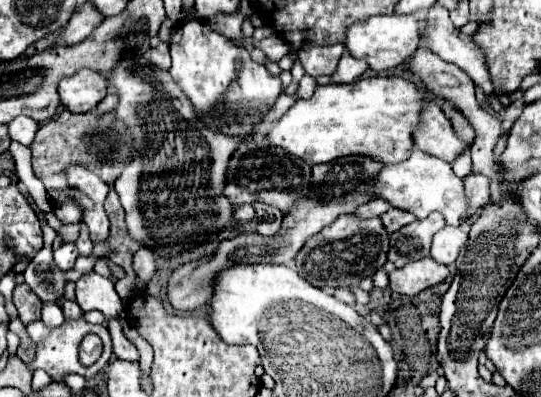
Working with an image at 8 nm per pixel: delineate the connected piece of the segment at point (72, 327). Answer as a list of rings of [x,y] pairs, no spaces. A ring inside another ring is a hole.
[[[85,318],[65,320],[65,322],[63,322],[61,326],[57,326],[57,328],[51,328],[51,326],[47,326],[43,320],[37,320],[37,322],[33,322],[33,324],[27,324],[25,330],[27,330],[27,336],[35,342],[35,358],[27,364],[27,368],[29,368],[31,372],[35,372],[37,368],[43,368],[47,374],[51,374],[51,378],[65,378],[65,376],[69,376],[69,374],[81,374],[81,376],[85,376],[87,380],[89,380],[89,378],[95,378],[95,376],[105,368],[109,362],[109,358],[111,358],[113,354],[111,336],[108,329],[102,324],[89,324]],[[89,333],[95,333],[100,337],[103,343],[103,350],[99,360],[97,360],[93,366],[83,368],[81,362],[79,362],[79,358],[77,358],[77,346],[79,346],[79,342],[83,340],[83,336]]]

